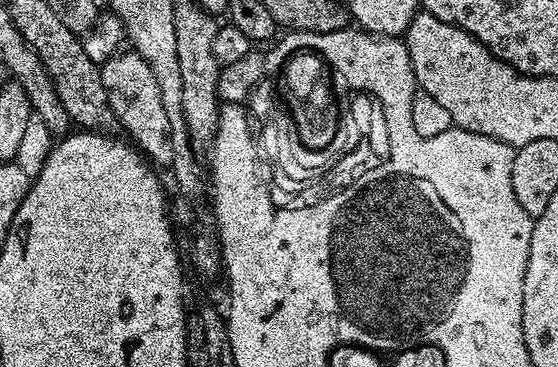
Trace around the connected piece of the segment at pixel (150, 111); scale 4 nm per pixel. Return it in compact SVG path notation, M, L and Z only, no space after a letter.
M135 50L121 51L102 64L100 77L102 86L106 86L106 94L114 114L121 127L127 132L131 143L153 165L171 165L174 158L174 142L170 142L170 118L166 118L166 110L162 106L162 90L158 90L158 81L154 79L154 70L146 66L146 62Z

